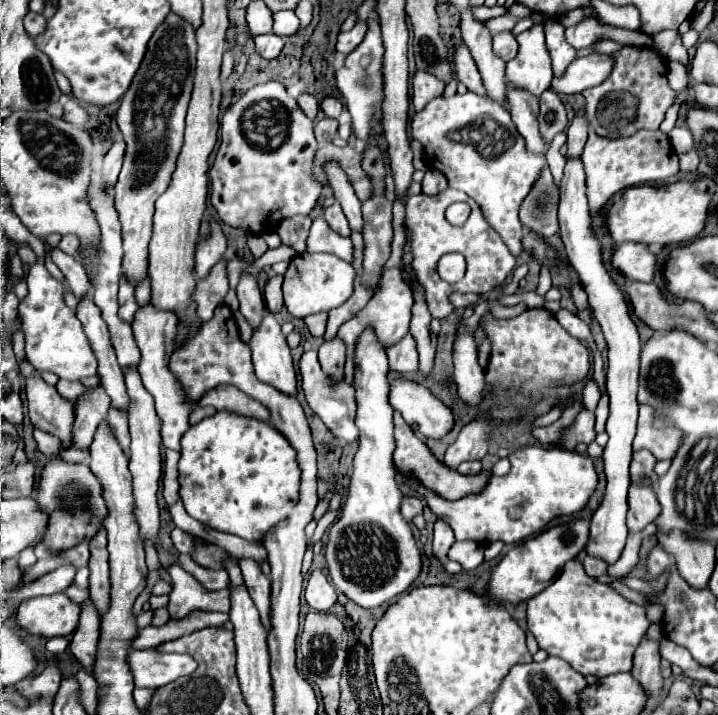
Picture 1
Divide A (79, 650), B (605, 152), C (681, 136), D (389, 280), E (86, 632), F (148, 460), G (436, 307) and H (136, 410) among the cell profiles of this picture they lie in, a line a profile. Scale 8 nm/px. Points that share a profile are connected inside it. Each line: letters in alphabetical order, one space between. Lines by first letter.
A E
B
C
D
F H
G

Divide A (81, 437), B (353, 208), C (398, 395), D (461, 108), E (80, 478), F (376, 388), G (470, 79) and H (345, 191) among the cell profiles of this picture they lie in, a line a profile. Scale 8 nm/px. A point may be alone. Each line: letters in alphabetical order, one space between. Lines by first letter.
A
B H
C
D
E
F
G

